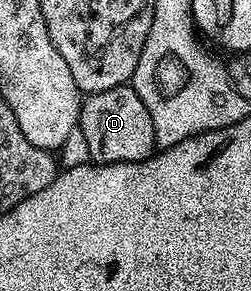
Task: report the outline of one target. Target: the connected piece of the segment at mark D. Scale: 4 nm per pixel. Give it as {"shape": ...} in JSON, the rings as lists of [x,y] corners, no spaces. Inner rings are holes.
{"shape":[[[129,84],[117,85],[106,91],[89,94],[83,100],[82,114],[78,116],[80,137],[86,144],[86,153],[91,162],[128,163],[143,161],[156,152],[154,128],[150,109],[144,107],[144,99]]]}

